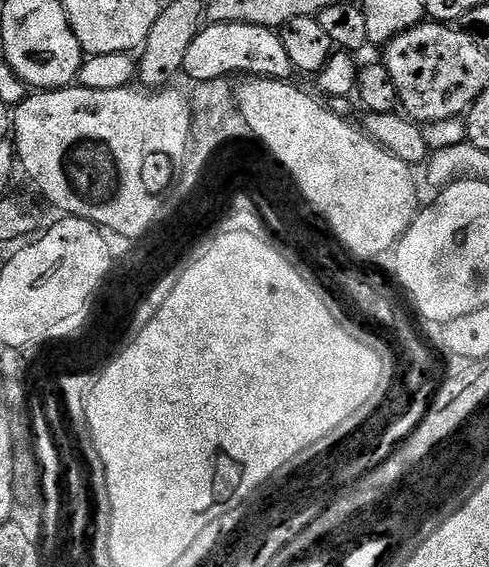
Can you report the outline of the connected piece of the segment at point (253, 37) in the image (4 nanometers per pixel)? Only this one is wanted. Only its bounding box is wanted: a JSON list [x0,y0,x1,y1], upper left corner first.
[183,22,295,84]

